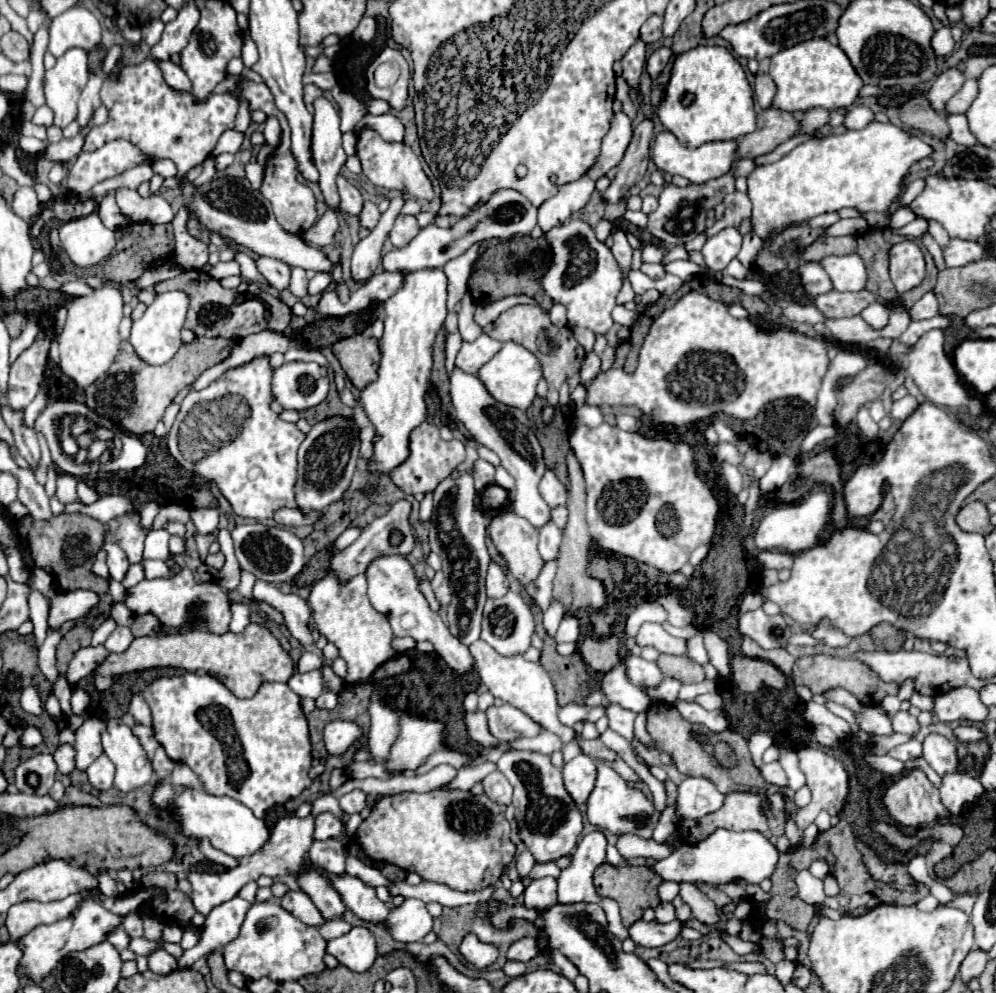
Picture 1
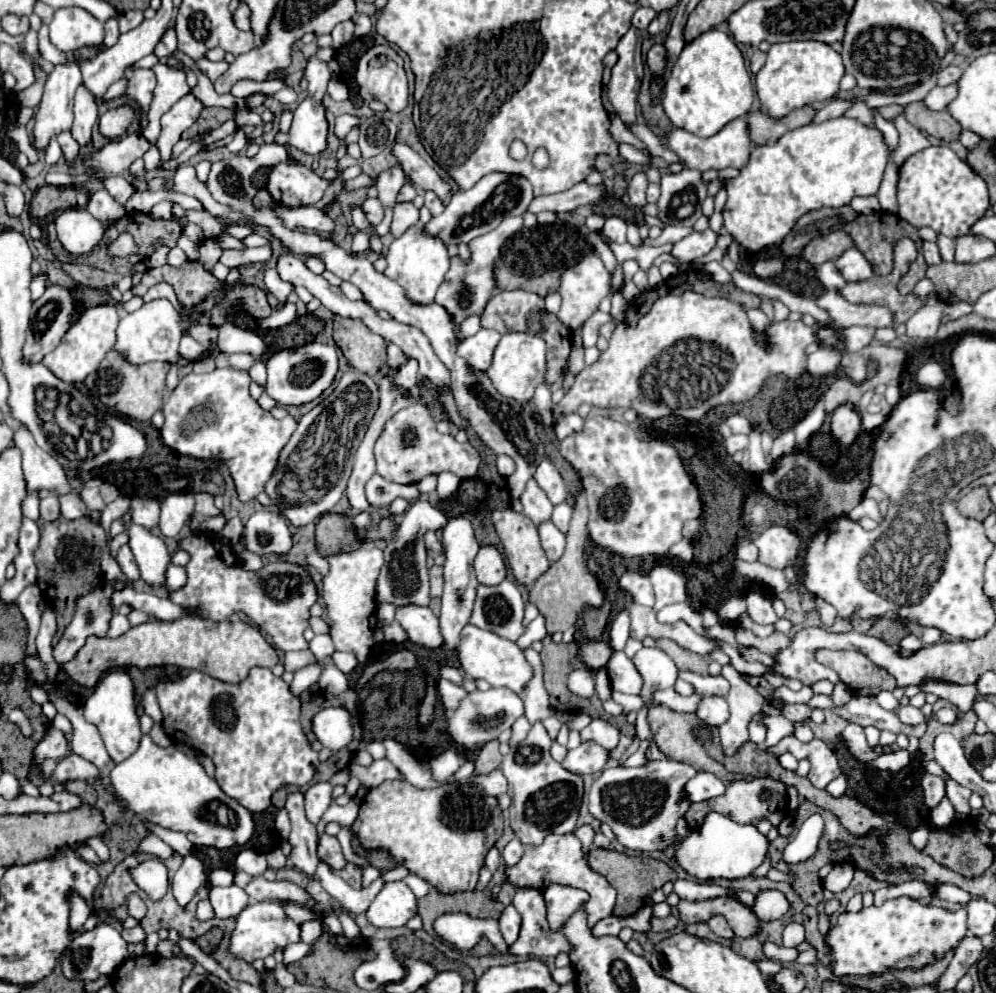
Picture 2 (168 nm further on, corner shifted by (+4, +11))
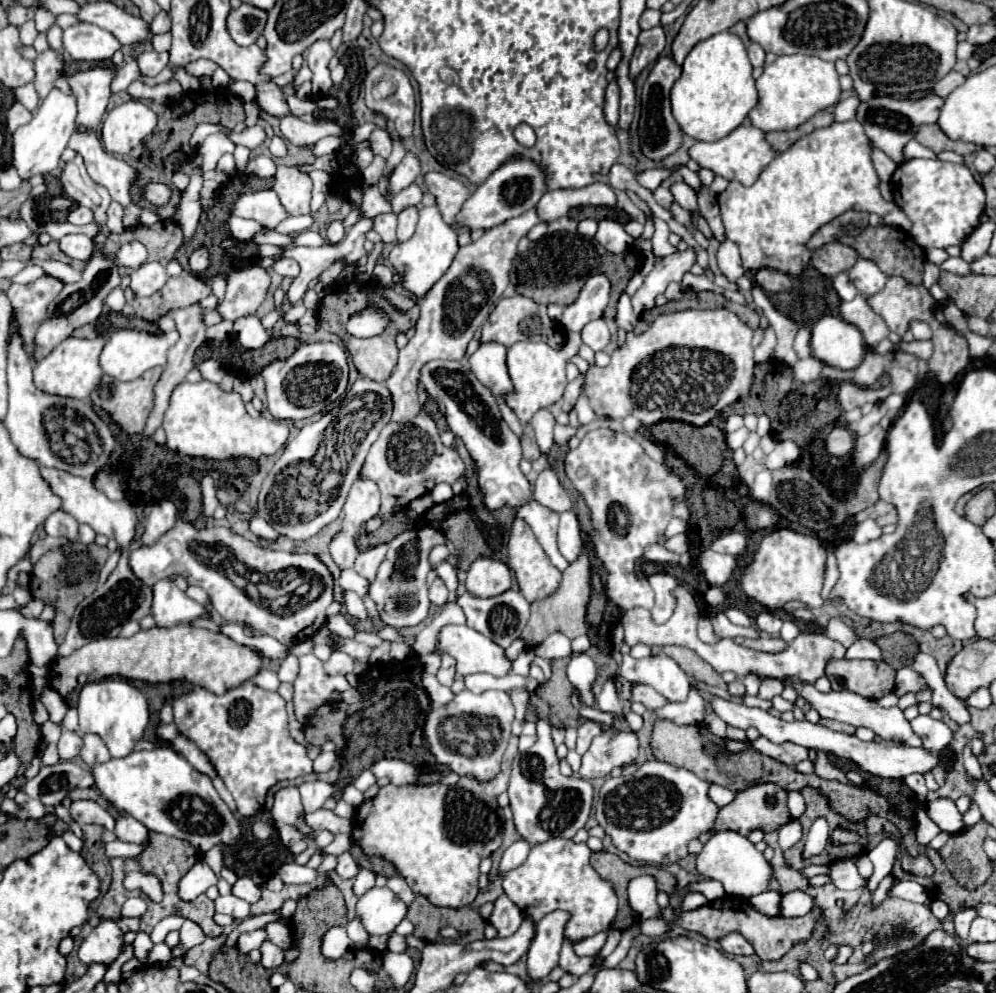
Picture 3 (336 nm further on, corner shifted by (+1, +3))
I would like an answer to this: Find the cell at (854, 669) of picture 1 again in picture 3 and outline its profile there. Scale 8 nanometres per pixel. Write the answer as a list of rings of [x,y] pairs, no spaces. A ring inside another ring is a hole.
[[[833,659],[825,669],[833,691],[851,691],[867,699],[879,699],[893,691],[895,669],[883,661]]]

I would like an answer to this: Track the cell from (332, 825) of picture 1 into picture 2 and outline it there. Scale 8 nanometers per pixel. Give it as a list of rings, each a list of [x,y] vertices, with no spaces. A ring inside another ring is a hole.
[[[326,781],[314,783],[306,789],[304,793],[306,799],[306,815],[312,823],[318,823],[318,819],[322,817],[322,813],[328,809],[330,801],[332,801],[332,785]]]

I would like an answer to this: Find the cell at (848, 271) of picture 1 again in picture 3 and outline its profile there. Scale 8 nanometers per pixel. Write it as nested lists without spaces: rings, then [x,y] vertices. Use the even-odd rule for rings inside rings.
[[[859,257],[857,263],[847,273],[849,273],[853,285],[857,287],[857,291],[861,295],[865,295],[865,297],[879,293],[885,287],[885,283],[887,283],[887,275],[883,275],[879,271],[879,267],[873,261],[869,261],[869,259],[861,259]]]

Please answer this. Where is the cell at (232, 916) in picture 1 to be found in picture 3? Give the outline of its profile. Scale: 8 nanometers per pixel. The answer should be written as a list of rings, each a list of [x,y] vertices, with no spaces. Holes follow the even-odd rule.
[[[225,895],[225,897],[215,899],[215,911],[231,915],[235,921],[241,921],[251,915],[251,905],[235,895]]]

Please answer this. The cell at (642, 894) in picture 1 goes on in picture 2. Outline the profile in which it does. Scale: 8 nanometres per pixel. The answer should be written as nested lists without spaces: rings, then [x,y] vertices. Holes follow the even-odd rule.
[[[592,849],[588,853],[588,865],[604,875],[608,879],[608,883],[618,891],[618,901],[614,907],[614,915],[616,917],[628,917],[632,913],[636,913],[640,907],[644,907],[650,901],[650,895],[660,889],[666,881],[676,881],[678,875],[672,867],[668,867],[664,861],[656,861],[652,857],[628,857],[624,853],[618,851],[610,851],[610,849]]]

